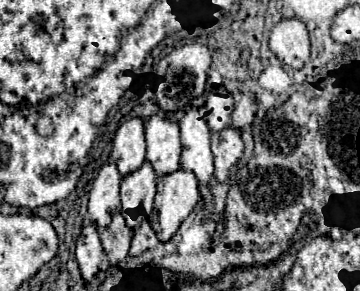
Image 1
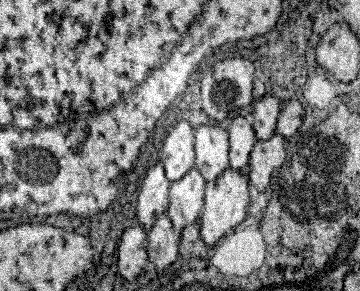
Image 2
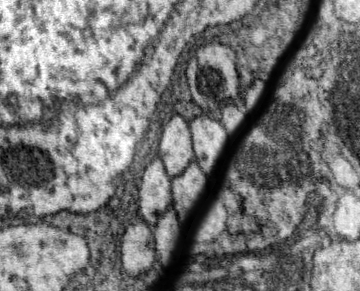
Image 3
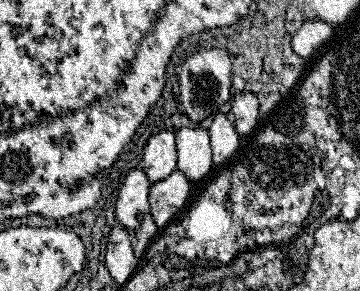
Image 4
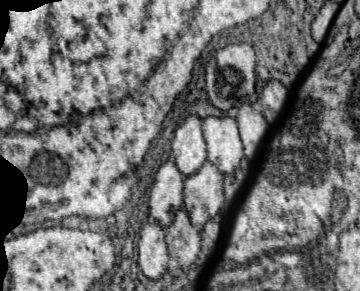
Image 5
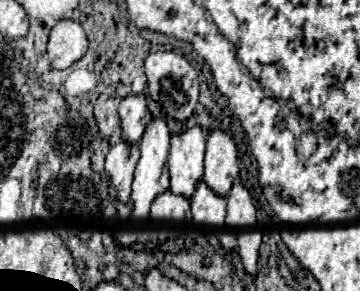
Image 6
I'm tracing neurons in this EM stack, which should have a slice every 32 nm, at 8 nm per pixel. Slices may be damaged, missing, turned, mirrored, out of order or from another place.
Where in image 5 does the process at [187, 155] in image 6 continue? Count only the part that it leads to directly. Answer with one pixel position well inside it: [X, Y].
[222, 135]

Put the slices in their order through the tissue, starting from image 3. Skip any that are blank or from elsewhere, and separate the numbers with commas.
3, 2, 5, 4, 1, 6

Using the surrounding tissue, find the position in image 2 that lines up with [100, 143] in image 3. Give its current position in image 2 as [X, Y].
[107, 144]

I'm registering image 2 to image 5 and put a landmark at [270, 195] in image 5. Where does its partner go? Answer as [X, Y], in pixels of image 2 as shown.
[288, 231]

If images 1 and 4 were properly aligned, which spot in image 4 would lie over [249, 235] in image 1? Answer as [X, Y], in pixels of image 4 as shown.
[261, 217]

